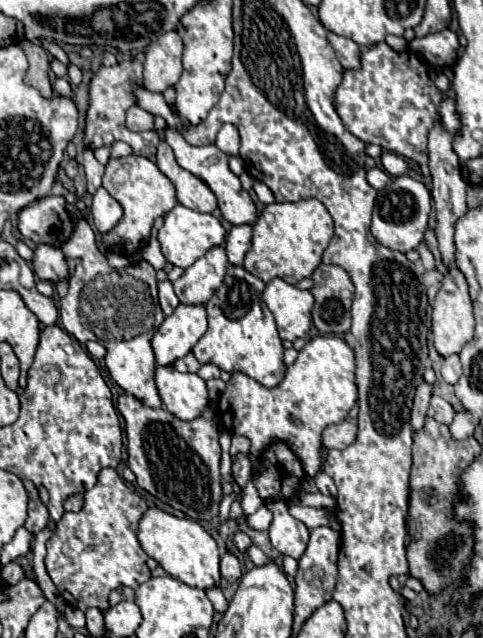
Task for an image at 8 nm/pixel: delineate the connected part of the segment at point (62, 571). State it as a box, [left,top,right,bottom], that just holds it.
[45,468,151,610]

